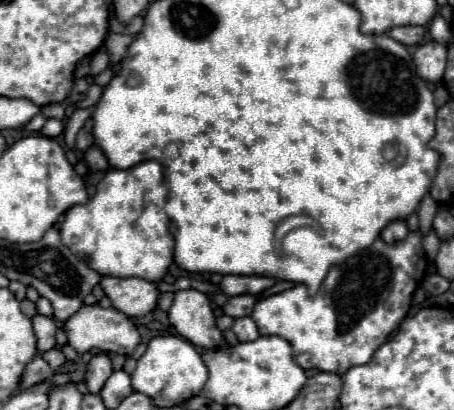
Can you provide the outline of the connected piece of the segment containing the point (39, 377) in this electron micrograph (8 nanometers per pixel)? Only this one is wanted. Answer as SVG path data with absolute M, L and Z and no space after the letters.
M36 356L26 368L24 368L24 374L22 374L22 382L20 382L20 392L34 386L34 384L40 384L42 380L46 380L48 376L52 376L52 368L46 364L46 360L42 360L40 356Z

